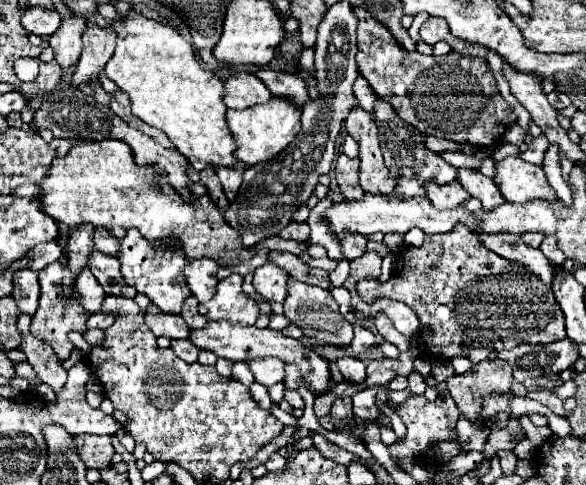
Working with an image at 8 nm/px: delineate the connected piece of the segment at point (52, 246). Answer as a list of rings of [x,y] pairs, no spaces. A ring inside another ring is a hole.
[[[47,242],[47,244],[39,244],[30,251],[30,269],[38,272],[47,264],[57,262],[63,254],[63,248],[59,246],[59,242]]]

